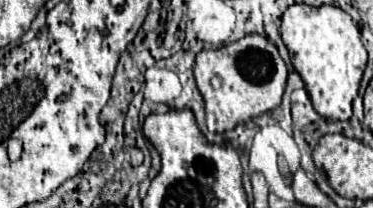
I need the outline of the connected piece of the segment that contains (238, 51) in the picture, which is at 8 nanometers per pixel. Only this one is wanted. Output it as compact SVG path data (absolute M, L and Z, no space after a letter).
M245 35L219 49L203 49L193 65L197 87L205 101L207 127L213 133L225 133L281 105L287 83L287 65L277 47L265 35Z

